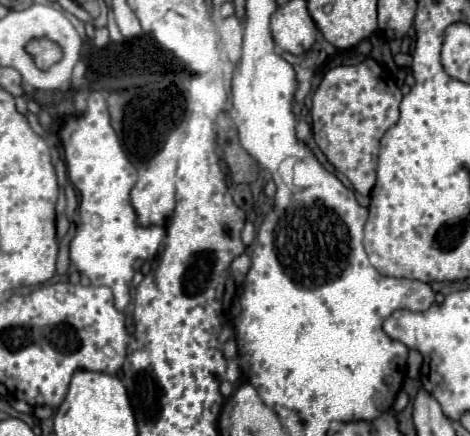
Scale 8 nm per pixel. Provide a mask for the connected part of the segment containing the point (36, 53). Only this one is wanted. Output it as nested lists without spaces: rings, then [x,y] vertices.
[[[41,38],[41,40],[31,40],[31,42],[25,46],[25,50],[33,56],[37,68],[41,68],[41,70],[51,68],[51,66],[57,64],[57,60],[61,60],[61,56],[63,56],[61,46],[59,46],[57,42],[53,42],[53,40],[45,40],[45,38]]]

